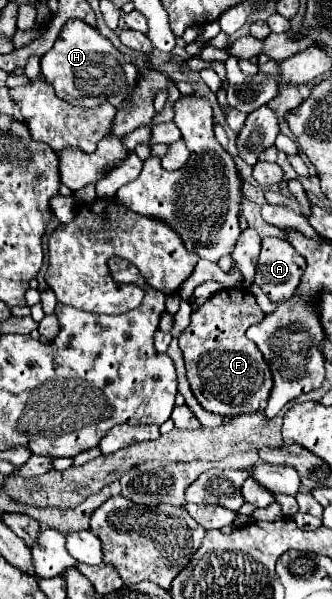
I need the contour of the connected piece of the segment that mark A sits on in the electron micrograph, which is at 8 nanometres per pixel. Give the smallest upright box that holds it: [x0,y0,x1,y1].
[255,236,305,304]

